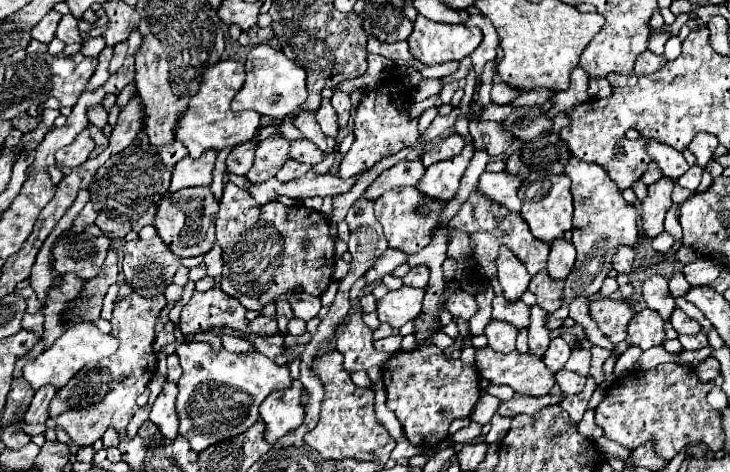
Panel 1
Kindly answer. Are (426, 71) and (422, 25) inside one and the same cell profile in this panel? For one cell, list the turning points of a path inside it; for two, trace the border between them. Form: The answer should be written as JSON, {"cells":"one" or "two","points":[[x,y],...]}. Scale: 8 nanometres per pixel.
{"cells":"two","points":[[426,65],[441,65],[452,61],[457,61],[459,63]]}

